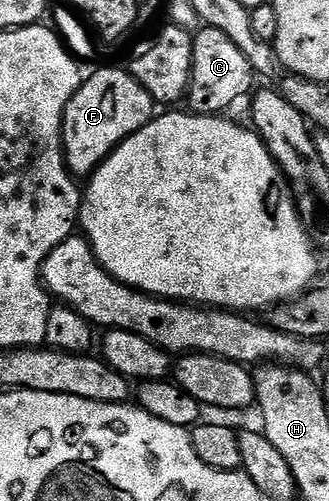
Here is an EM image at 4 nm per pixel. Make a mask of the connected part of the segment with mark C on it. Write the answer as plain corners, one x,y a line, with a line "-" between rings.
202,26
193,35
193,75
189,78
187,107
194,115
220,115
228,112
227,109
232,103
239,102
245,94
248,96
254,90
253,82
255,76
251,69
251,61
247,61
247,57
243,57
243,53
239,53
234,43
225,34
219,33
219,29

